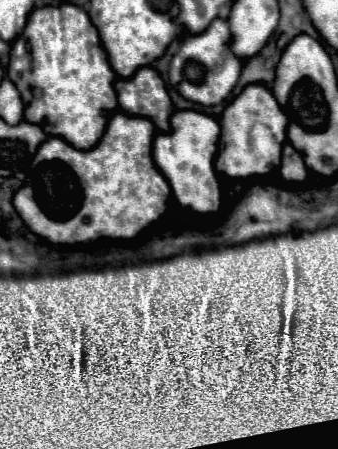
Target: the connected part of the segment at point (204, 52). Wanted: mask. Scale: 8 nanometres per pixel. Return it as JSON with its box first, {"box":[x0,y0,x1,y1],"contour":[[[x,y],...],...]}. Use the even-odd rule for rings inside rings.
{"box":[169,18,243,106],"contour":[[[215,18],[207,26],[205,32],[189,36],[181,44],[179,52],[173,56],[173,60],[169,64],[171,86],[183,98],[197,102],[197,104],[203,104],[203,106],[213,106],[213,104],[223,102],[229,96],[229,92],[233,90],[233,86],[237,84],[241,68],[243,68],[243,62],[237,56],[233,56],[231,52],[227,52],[229,40],[231,40],[229,24],[223,18]]]}

